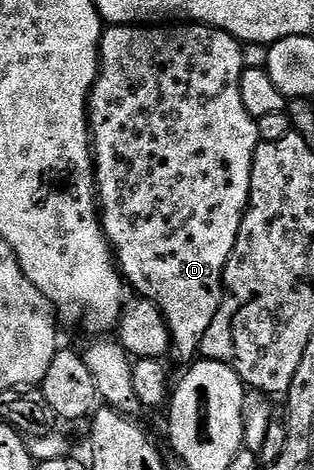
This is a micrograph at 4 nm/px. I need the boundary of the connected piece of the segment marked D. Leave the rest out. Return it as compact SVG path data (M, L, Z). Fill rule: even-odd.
M166 23L161 27L154 25L111 25L105 30L102 36L102 60L98 70L98 81L94 84L94 91L90 94L90 127L92 130L92 144L94 147L94 176L98 179L98 203L100 206L100 216L102 218L102 229L106 233L106 238L110 241L110 247L114 251L115 258L118 262L119 270L129 288L134 289L139 298L147 301L153 301L159 309L162 310L164 319L170 328L172 338L172 357L178 361L190 363L199 356L202 348L202 337L212 327L212 319L216 319L216 311L222 305L224 296L224 286L222 283L222 273L226 269L228 259L232 255L232 247L236 247L236 239L240 231L240 223L246 214L246 208L250 206L250 184L252 183L252 163L254 162L254 153L258 150L260 138L258 136L258 122L256 118L248 111L248 107L242 98L242 88L240 79L242 78L243 69L247 68L245 55L243 53L243 42L237 41L231 33L220 31L211 25L195 25L193 23Z

